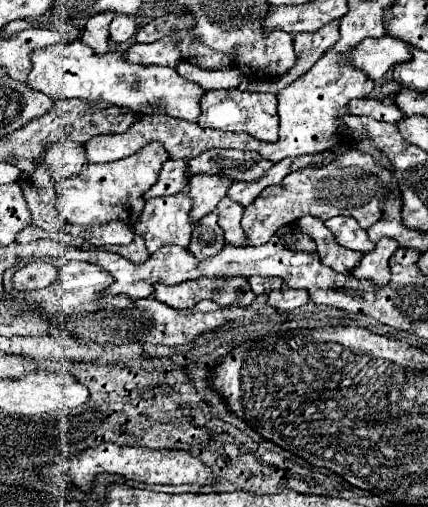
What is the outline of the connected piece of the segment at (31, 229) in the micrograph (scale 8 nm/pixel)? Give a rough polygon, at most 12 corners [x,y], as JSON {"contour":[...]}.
{"contour":[[36,226],[24,228],[16,240],[28,244],[40,238],[58,238]]}

